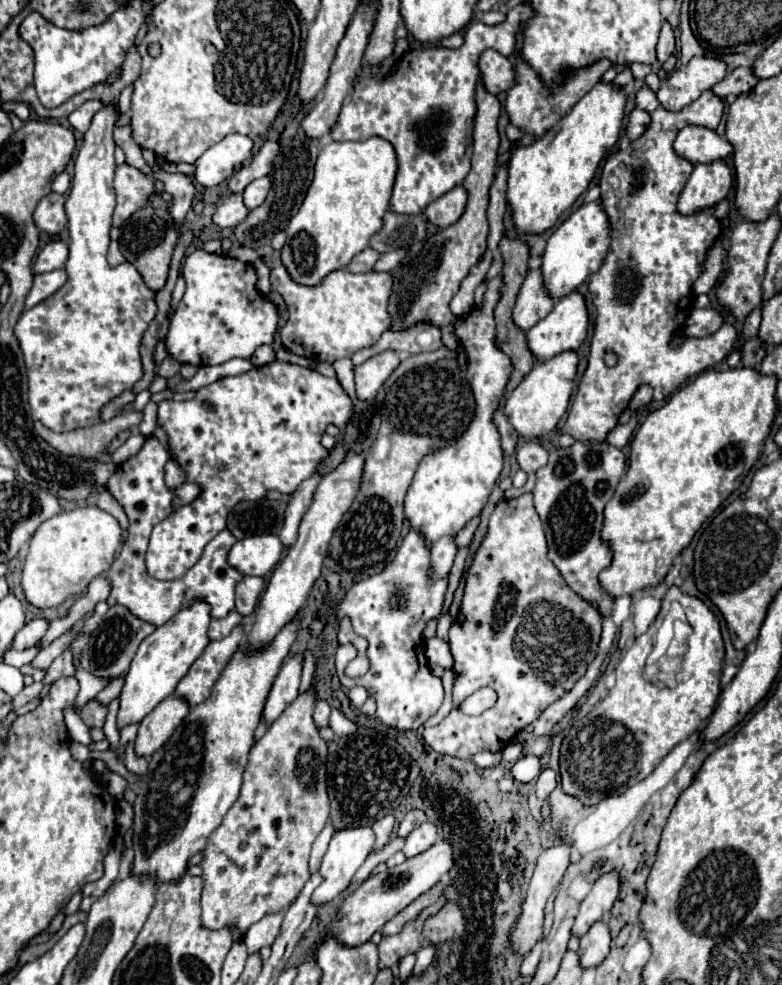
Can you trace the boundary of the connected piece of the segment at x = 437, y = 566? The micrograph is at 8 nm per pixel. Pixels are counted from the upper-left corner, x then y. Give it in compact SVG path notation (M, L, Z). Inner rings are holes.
M446 535L432 545L432 571L436 573L436 577L444 577L444 573L450 571L456 553L458 545L454 535Z

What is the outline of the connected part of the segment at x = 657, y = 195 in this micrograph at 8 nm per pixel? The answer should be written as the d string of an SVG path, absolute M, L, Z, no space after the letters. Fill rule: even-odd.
M704 91L692 105L686 105L680 111L668 111L664 107L658 107L652 113L652 123L646 129L646 133L632 141L628 149L622 149L614 153L604 169L600 179L602 199L604 199L604 211L608 213L608 219L612 223L612 243L608 249L608 255L602 263L602 267L590 277L588 289L592 293L592 301L596 305L596 319L598 325L594 325L592 345L590 345L590 359L586 373L578 385L578 393L574 397L574 403L568 411L568 419L562 427L562 433L572 435L576 441L604 441L606 435L616 427L620 413L628 407L632 395L640 385L650 385L654 389L654 399L664 401L668 399L682 383L696 377L698 373L714 367L720 363L736 343L736 329L725 323L722 329L708 335L708 337L686 337L680 347L672 347L670 341L674 335L680 333L682 325L686 323L692 307L694 307L694 281L704 271L704 261L708 249L716 243L720 235L720 221L714 217L714 207L704 209L698 215L678 215L676 203L678 197L692 173L692 163L678 157L672 143L676 133L690 123L696 123L696 109L708 109L708 123L706 127L714 127L716 113L714 109L724 109L722 97L714 95L712 91ZM622 275L630 275L630 279L620 285ZM606 351L614 351L618 355L616 367L606 367L602 361L602 355Z

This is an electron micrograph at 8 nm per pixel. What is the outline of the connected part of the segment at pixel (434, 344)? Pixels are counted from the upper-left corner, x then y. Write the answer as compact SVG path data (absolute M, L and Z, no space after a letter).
M428 321L414 323L408 329L386 329L372 349L364 349L360 353L352 356L352 362L355 366L361 365L372 357L372 353L380 353L384 349L396 349L398 353L422 353L422 351L436 351L442 347L442 333L440 327Z

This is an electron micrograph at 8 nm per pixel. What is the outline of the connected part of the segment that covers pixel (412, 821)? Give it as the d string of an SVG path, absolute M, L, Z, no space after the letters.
M420 809L408 811L406 817L402 819L402 823L398 825L398 837L408 837L408 833L410 833L414 827L418 827L420 823L424 823L424 821L428 821L428 817L426 817L424 811L420 811Z

